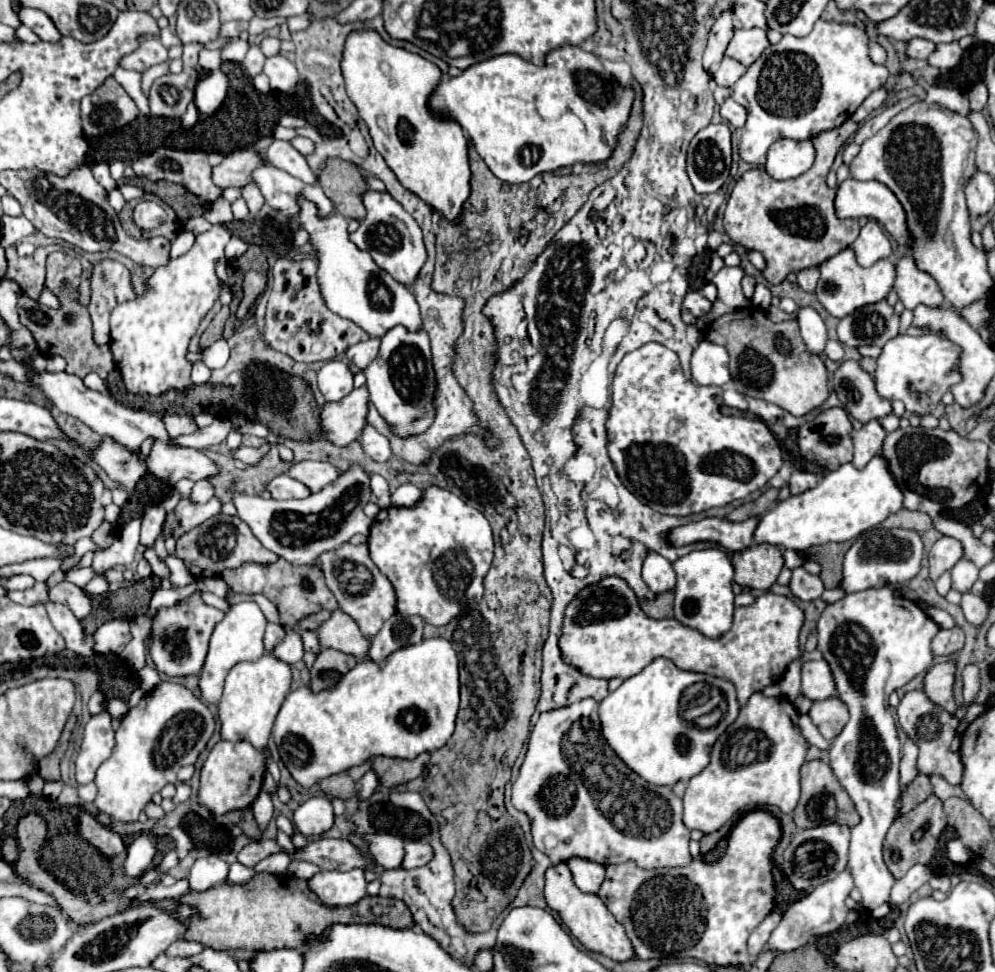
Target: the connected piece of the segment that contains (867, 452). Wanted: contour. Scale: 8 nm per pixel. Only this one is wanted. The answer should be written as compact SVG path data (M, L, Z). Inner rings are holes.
M869 421L865 423L859 431L853 433L853 445L855 445L855 455L853 455L853 465L857 469L863 469L879 451L885 439L885 429L879 425L879 421Z

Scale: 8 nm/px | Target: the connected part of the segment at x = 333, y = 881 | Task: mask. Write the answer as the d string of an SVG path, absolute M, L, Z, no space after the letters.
M361 869L351 871L325 871L315 875L309 881L311 889L315 889L317 897L325 905L355 905L359 899L367 897L367 881Z

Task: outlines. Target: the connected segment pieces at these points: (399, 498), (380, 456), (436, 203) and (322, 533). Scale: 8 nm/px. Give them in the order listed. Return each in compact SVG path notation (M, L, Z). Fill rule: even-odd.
M401 485L391 495L393 507L415 507L423 497L423 491L415 485Z
M367 425L363 429L363 435L361 435L361 445L363 445L363 451L375 459L375 461L389 461L391 459L391 447L389 447L389 439L379 435L371 425Z
M361 29L361 31L351 31L343 43L341 71L347 95L355 103L361 119L367 123L375 149L383 155L387 165L391 165L393 173L403 183L403 187L419 195L425 203L429 203L449 221L457 221L457 217L463 211L463 203L469 197L469 175L471 175L467 161L469 143L457 121L439 117L429 109L429 97L441 81L441 69L417 53L385 43L375 29Z
M353 463L331 485L327 485L325 489L313 493L303 501L263 499L255 495L243 495L235 489L231 489L229 493L231 493L231 503L237 509L237 515L251 527L253 535L269 551L277 553L291 565L313 565L317 563L315 557L319 557L319 553L329 549L327 547L329 539L331 539L331 549L335 549L335 545L349 541L355 533L369 533L371 519L363 513L363 507L371 499L369 477L371 475L361 465Z

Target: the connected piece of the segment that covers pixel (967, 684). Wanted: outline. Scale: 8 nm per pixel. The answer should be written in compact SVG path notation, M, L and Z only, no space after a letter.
M967 665L963 669L963 695L965 695L965 705L957 709L957 717L965 715L965 709L973 701L973 697L979 691L979 669L975 665Z

